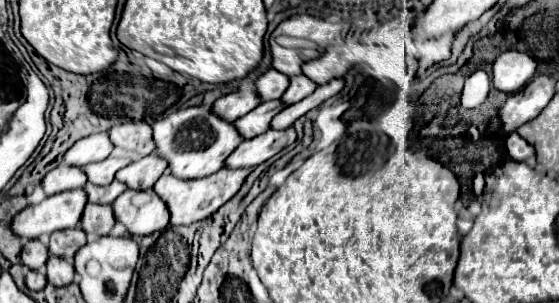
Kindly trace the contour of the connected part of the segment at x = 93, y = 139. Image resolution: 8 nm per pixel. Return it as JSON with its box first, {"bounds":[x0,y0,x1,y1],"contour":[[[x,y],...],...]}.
{"bounds":[64,134,114,166],"contour":[[[92,134],[78,140],[66,154],[64,162],[72,166],[86,166],[92,162],[106,160],[114,150],[114,144],[108,134]]]}

